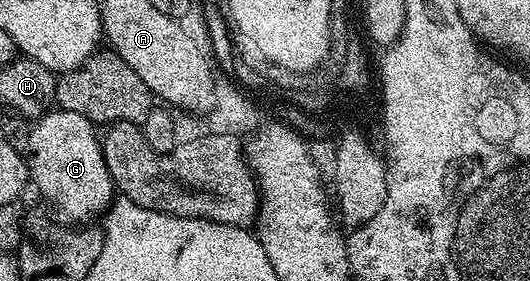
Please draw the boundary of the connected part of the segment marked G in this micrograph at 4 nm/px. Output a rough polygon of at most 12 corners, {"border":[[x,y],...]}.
{"border":[[86,116],[30,128],[28,175],[70,225],[116,199]]}

